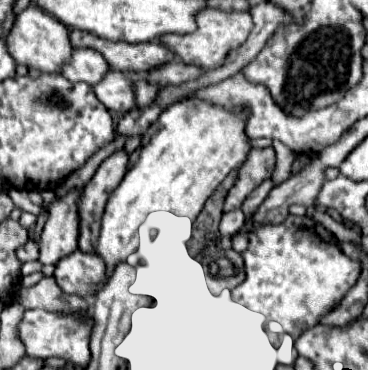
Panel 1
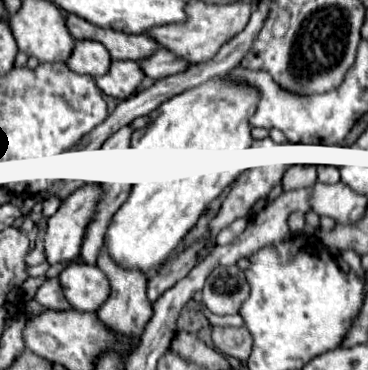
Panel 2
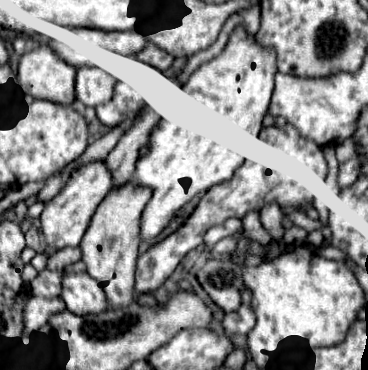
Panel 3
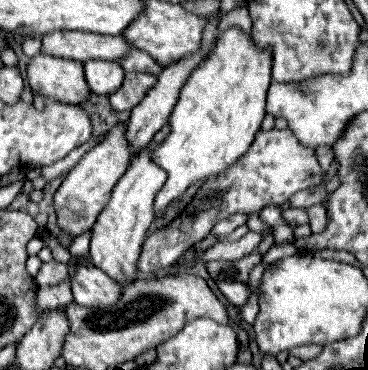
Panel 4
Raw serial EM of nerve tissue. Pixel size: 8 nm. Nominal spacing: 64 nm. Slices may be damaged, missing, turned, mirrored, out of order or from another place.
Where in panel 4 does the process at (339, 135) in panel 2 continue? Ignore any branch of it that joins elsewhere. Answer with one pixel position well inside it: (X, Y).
(319, 110)

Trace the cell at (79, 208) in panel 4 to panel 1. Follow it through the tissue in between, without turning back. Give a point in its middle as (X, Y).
(60, 236)

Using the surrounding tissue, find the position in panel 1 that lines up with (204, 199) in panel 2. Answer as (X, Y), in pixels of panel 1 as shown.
(203, 188)

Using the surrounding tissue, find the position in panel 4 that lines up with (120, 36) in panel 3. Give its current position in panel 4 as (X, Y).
(116, 41)

